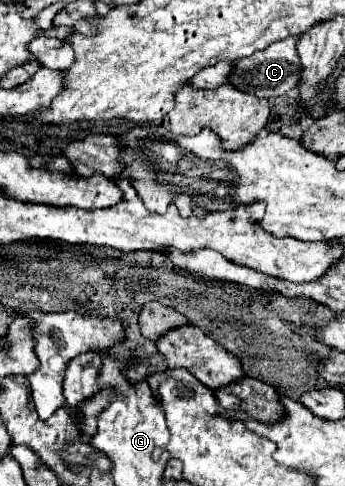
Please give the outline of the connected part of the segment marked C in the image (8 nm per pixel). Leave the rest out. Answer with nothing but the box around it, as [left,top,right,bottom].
[230,37,302,97]

